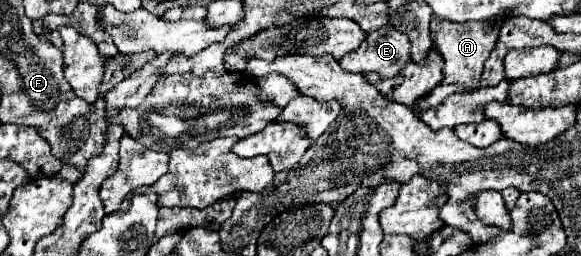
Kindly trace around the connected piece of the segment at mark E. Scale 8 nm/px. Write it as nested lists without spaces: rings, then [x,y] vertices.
[[[392,23],[372,31],[356,51],[340,59],[344,71],[362,75],[376,71],[382,77],[398,75],[406,63],[410,63],[410,39],[406,33],[394,29]]]

